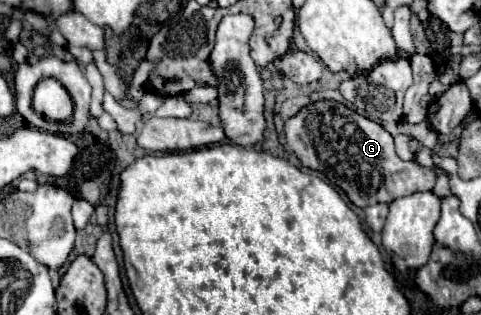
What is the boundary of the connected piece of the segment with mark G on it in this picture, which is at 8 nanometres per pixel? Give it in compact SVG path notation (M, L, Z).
M314 101L302 107L284 123L284 135L290 149L298 155L302 165L324 173L332 183L342 187L356 207L374 203L390 203L414 191L432 189L436 173L416 161L402 161L394 151L392 135L376 121L358 115L338 101Z

